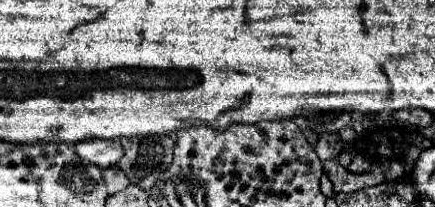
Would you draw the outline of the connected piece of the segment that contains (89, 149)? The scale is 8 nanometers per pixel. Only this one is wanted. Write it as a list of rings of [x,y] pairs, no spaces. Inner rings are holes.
[[[86,140],[76,144],[74,150],[84,162],[96,164],[98,168],[112,168],[122,156],[120,140]]]

